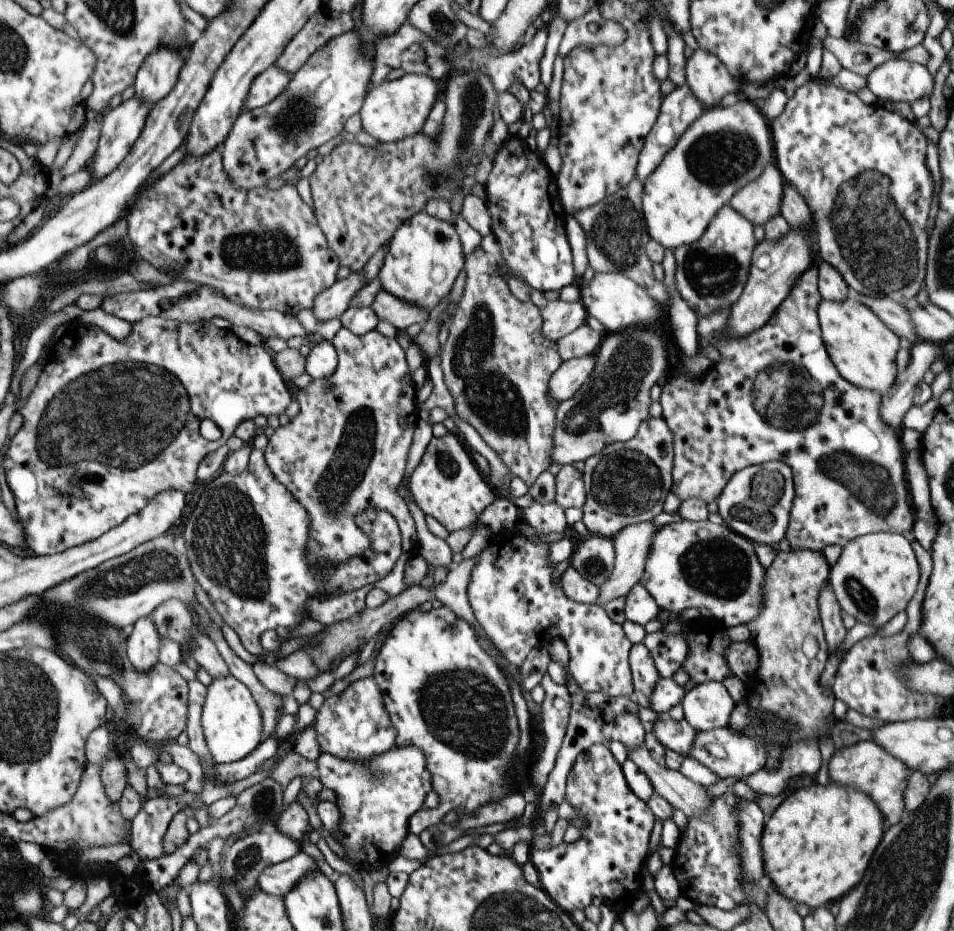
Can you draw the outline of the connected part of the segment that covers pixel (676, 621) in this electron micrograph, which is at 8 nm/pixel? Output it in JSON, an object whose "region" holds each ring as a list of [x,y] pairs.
{"region":[[[660,609],[656,614],[655,619],[661,622],[660,631],[663,631],[666,635],[682,635],[686,640],[687,652],[680,668],[694,685],[711,681],[721,683],[727,676],[733,675],[724,657],[726,648],[731,642],[727,639],[727,634],[725,634],[727,627],[723,622],[713,618],[713,616],[708,618],[699,616],[691,622],[684,623],[678,613],[663,609]]]}

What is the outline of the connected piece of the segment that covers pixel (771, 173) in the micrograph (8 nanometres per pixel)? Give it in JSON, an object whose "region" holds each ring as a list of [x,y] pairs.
{"region":[[[772,161],[763,167],[755,180],[739,187],[727,204],[753,226],[763,226],[780,211],[782,186],[782,176]]]}

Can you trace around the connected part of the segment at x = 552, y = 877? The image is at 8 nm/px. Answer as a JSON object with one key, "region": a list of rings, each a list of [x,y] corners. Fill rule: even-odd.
{"region":[[[595,743],[579,753],[572,762],[571,770],[566,776],[564,801],[571,804],[583,816],[583,826],[578,829],[577,840],[571,843],[561,842],[543,851],[538,846],[530,848],[528,857],[537,871],[538,887],[543,889],[567,914],[571,914],[572,910],[581,910],[591,905],[593,898],[599,898],[616,914],[629,909],[643,892],[639,878],[648,854],[649,832],[655,822],[651,809],[646,802],[640,801],[628,789],[620,764],[611,757],[609,749]]]}

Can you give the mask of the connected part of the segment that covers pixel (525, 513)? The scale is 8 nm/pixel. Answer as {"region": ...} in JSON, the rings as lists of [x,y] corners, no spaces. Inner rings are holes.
{"region":[[[532,500],[527,508],[519,509],[523,520],[543,536],[551,531],[563,531],[567,527],[564,508],[557,503],[539,504]]]}

